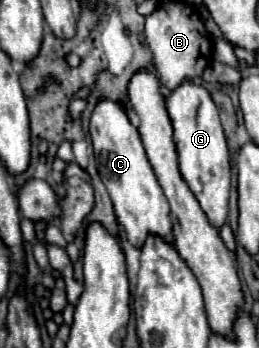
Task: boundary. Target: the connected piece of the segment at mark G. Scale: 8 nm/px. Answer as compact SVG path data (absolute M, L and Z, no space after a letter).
M192 82L180 84L166 100L166 110L174 128L174 144L178 152L178 170L200 202L204 214L214 228L222 228L228 218L228 192L230 192L230 156L222 132L218 108L208 90Z

